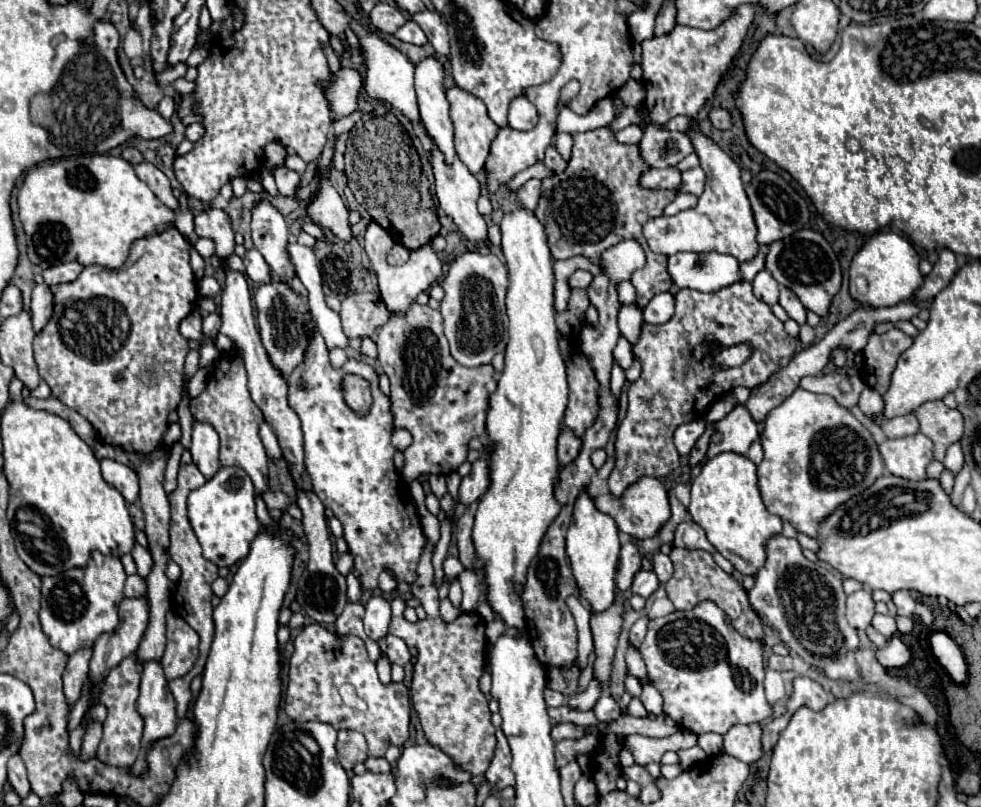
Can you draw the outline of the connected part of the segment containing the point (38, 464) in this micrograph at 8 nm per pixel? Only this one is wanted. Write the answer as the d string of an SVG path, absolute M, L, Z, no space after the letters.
M9 401L1 413L3 437L3 475L9 481L7 517L13 527L13 539L19 557L41 577L57 575L71 567L87 565L93 549L103 555L121 557L131 553L135 543L135 529L127 511L127 501L109 485L99 469L99 459L91 447L73 431L69 421L45 409L33 409L23 401Z

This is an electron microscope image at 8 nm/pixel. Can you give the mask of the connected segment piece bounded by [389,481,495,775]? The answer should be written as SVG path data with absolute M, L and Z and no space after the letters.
M411 481L409 487L427 537L425 549L417 565L417 577L411 583L411 595L423 605L427 617L423 621L409 623L403 617L405 601L400 596L396 596L391 601L393 619L389 625L389 633L403 639L407 645L419 651L417 663L413 665L411 703L419 715L427 741L443 749L457 763L465 765L463 769L469 769L473 775L483 775L495 753L495 727L491 723L489 703L483 691L479 689L479 679L483 677L485 671L485 649L487 649L485 621L477 613L461 613L451 623L445 623L441 619L439 591L435 585L435 573L431 565L431 557L439 541L439 519L425 509L425 493L421 483Z

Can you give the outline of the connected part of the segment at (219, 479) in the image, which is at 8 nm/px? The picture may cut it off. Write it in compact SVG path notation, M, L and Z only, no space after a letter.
M221 467L203 487L193 489L187 499L191 527L203 547L203 557L217 567L231 567L249 555L251 541L261 531L255 515L255 491L251 477L239 467Z

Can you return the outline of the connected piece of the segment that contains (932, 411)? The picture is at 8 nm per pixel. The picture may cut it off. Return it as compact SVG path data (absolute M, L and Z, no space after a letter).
M927 401L921 407L917 407L913 413L919 419L919 431L935 443L935 459L943 461L947 447L957 439L961 439L963 435L963 415L957 409L949 409L943 401Z

